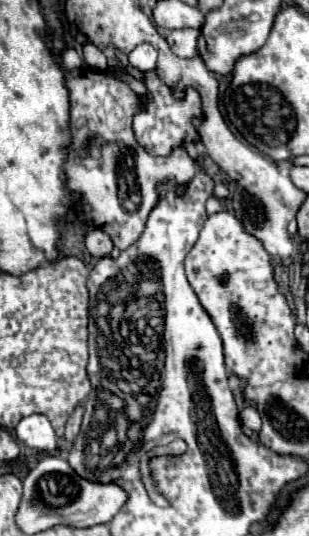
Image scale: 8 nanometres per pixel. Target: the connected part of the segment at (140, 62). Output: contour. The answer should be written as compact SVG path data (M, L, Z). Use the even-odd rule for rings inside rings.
M141 43L129 53L129 63L139 71L151 71L157 65L157 51L153 49L153 45Z

